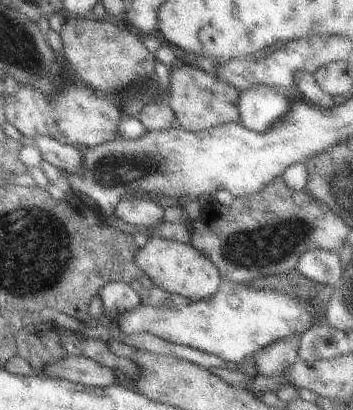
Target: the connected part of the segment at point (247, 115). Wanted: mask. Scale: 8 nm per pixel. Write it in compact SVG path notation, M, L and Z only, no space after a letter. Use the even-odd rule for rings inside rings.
M254 85L239 92L240 122L247 129L263 133L289 111L290 105L273 86Z

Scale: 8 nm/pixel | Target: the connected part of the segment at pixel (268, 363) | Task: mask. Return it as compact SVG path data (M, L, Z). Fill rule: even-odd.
M290 335L257 352L254 357L258 374L267 377L282 375L284 370L299 360L300 345L301 336Z

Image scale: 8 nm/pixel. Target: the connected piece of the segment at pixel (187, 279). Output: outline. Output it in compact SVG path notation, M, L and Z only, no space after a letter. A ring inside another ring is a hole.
M150 237L146 241L146 244L138 249L137 255L135 256L135 263L151 278L154 286L196 301L210 299L225 285L216 265L197 248L194 248L190 244L176 242L162 237Z

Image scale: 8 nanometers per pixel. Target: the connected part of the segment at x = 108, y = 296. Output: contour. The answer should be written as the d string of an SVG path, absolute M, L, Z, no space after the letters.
M126 281L108 283L99 295L103 302L103 314L108 321L112 320L114 324L117 324L118 315L138 306L141 302L140 293L133 290L130 283Z

